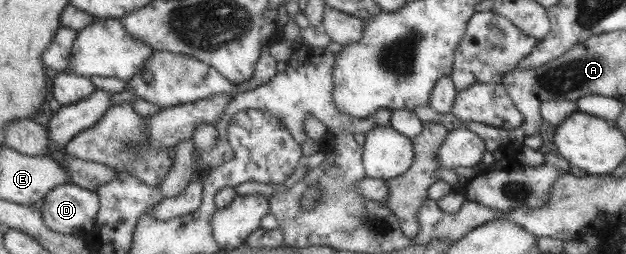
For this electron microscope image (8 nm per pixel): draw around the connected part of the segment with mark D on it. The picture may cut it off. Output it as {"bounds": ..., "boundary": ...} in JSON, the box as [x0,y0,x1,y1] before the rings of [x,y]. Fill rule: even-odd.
{"bounds":[41,182,100,238],"boundary":[[[66,182],[48,192],[41,214],[48,228],[85,238],[96,225],[98,211],[100,196],[97,190]]]}

